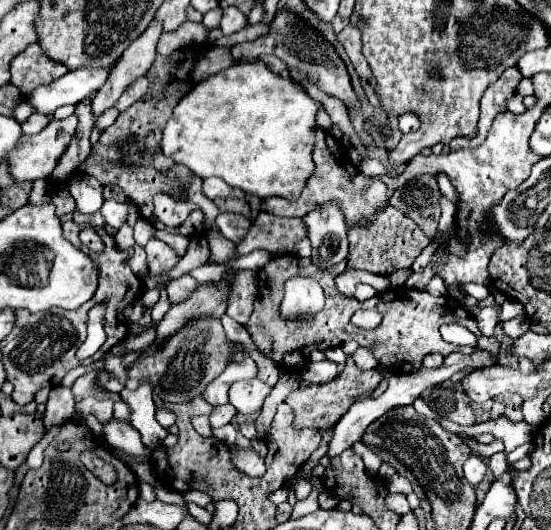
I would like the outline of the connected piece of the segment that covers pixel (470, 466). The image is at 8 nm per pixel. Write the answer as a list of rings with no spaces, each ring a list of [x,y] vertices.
[[[471,455],[467,461],[465,461],[465,479],[471,483],[471,487],[477,487],[483,477],[487,473],[487,465],[483,463],[481,457],[477,455]]]

